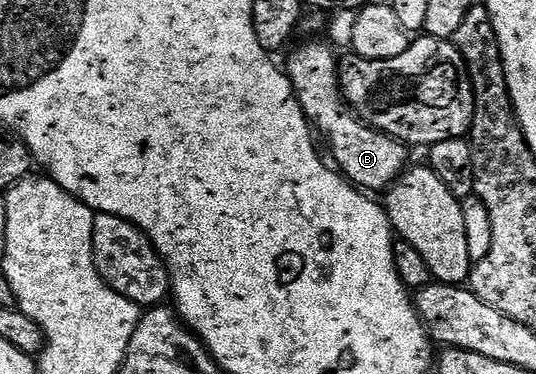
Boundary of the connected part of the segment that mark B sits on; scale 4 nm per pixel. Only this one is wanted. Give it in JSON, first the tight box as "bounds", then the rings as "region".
{"bounds":[286,41,409,193],"region":[[[304,41],[289,57],[288,67],[286,63],[286,74],[292,83],[296,99],[302,105],[306,118],[314,121],[315,130],[324,134],[324,139],[332,150],[331,162],[340,174],[365,193],[387,192],[388,188],[409,170],[409,148],[400,140],[384,135],[375,127],[369,127],[349,108],[344,96],[340,94],[337,52],[327,42],[316,42],[320,41]]]}

